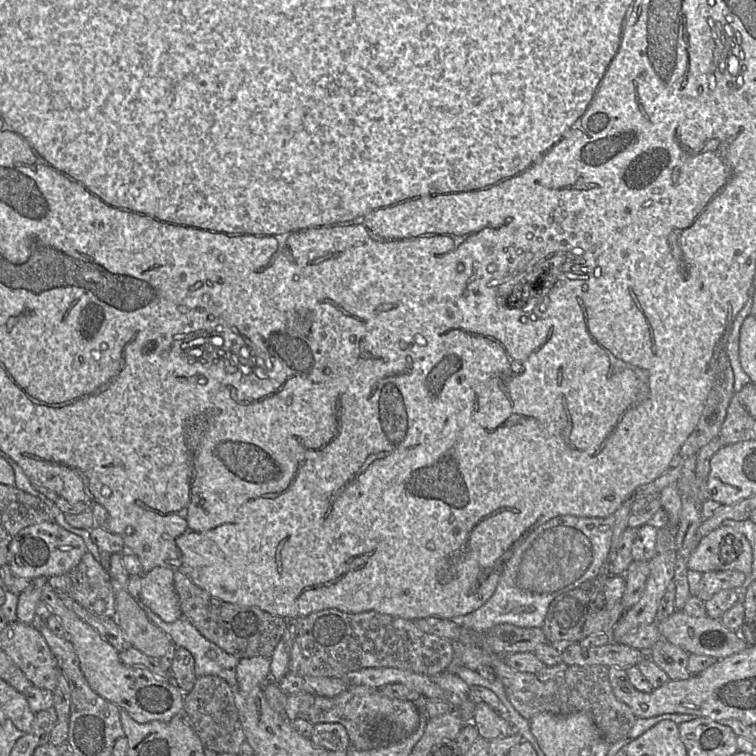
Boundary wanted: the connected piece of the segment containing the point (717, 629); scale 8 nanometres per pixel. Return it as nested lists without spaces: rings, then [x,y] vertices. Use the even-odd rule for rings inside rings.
[[[681,610],[657,624],[659,624],[662,639],[689,654],[705,655],[721,660],[749,647],[739,636],[739,631],[731,631],[724,626],[720,619],[712,619],[709,616],[692,617]]]

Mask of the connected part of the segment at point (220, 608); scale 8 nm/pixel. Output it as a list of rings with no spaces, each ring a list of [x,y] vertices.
[[[174,571],[175,589],[182,615],[208,640],[239,659],[262,656],[270,658],[278,645],[287,621],[256,606],[240,606],[212,596],[194,584],[184,573]]]

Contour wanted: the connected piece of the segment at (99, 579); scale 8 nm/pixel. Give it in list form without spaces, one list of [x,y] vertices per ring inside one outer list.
[[[88,551],[74,569],[49,577],[48,584],[62,599],[70,598],[97,616],[115,619],[116,595],[109,574]]]

